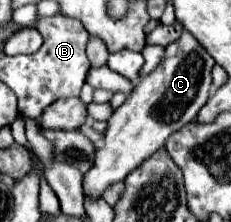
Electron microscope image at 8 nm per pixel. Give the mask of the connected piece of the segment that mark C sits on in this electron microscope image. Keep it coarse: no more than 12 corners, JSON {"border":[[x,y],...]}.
{"border":[[185,29],[107,121],[83,177],[123,181],[197,117],[213,57]]}

